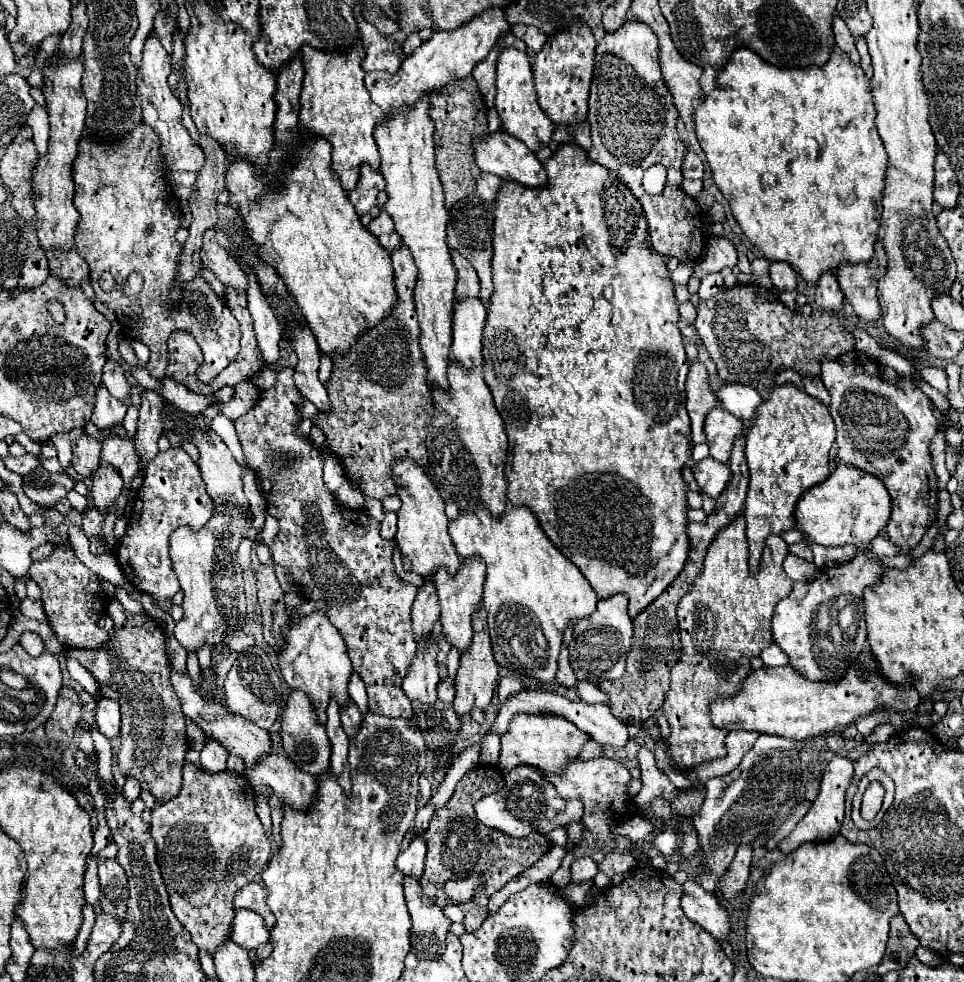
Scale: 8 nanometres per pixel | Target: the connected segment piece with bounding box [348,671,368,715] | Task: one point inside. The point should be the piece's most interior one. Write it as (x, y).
(357, 690)

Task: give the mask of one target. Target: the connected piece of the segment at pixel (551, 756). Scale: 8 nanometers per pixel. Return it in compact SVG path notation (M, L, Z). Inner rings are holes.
M518 713L510 721L508 731L500 739L502 739L502 749L500 749L498 769L504 775L520 763L550 769L550 773L560 773L560 769L564 769L564 765L568 761L576 759L576 755L588 741L588 735L584 731L580 731L574 723L570 723L564 717L554 715L554 713L538 713L538 715Z

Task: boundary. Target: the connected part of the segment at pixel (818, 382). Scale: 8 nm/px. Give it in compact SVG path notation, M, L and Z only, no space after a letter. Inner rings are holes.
M818 375L816 377L804 377L802 383L804 383L804 389L806 389L808 395L812 395L812 397L816 397L822 403L828 405L828 397L830 395L828 395L828 391L826 391L826 387L824 387L824 383L822 383L822 379Z

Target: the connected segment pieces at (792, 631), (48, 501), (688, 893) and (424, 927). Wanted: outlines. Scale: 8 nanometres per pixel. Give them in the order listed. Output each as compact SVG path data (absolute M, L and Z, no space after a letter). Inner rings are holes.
M858 549L850 561L822 569L812 583L794 583L792 593L776 605L772 617L772 641L788 655L792 669L810 681L838 681L848 673L848 667L856 661L866 645L862 591L874 583L880 583L880 573L882 565L868 559L866 553Z
M36 469L22 477L24 493L38 505L52 507L56 501L64 499L68 491L74 489L74 479L68 473L48 473L46 469Z
M688 879L682 885L684 893L680 899L680 907L684 915L704 927L710 935L714 935L718 941L728 941L730 933L730 921L728 911L718 903L714 893L704 891L700 885L696 885L692 879Z
M404 877L404 895L412 915L412 949L418 953L420 961L439 960L445 951L450 919L446 919L442 909L424 895L414 877Z

